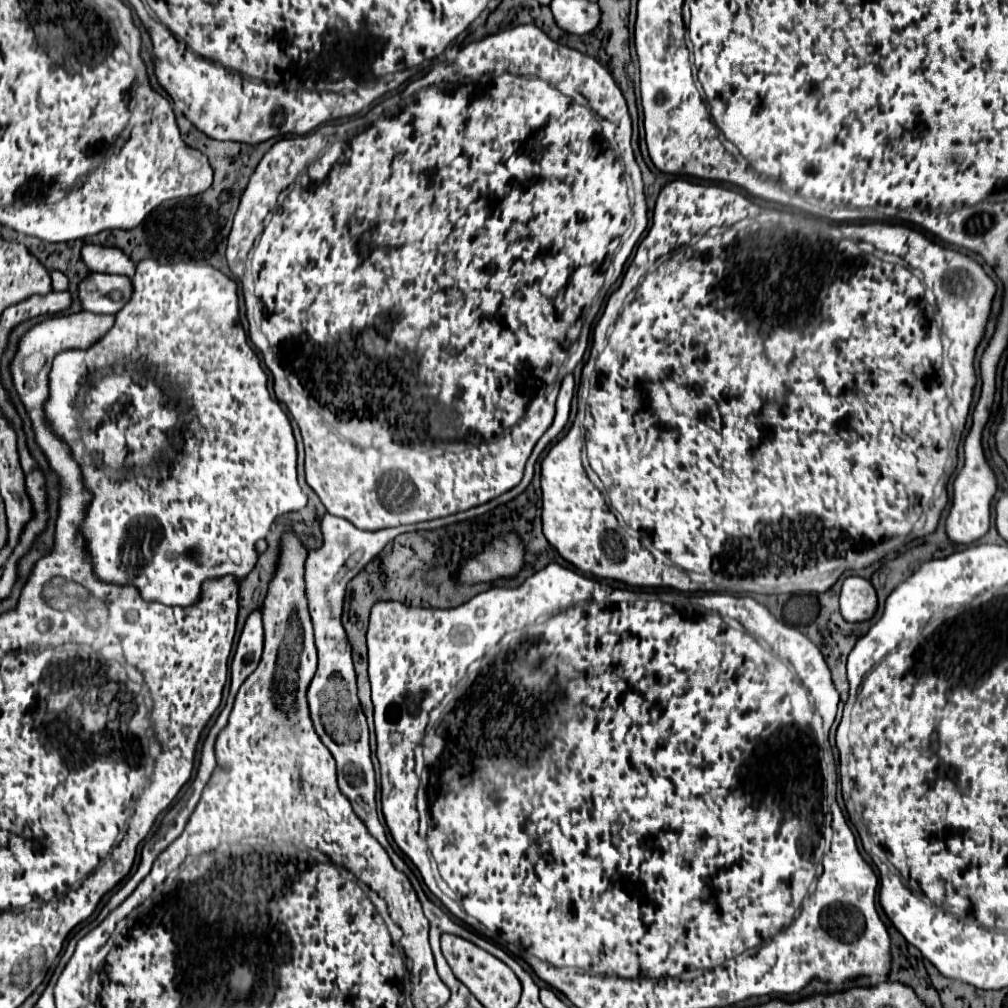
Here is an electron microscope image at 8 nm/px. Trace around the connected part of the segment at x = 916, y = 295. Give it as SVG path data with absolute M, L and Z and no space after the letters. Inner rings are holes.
M680 177L680 178L677 178L677 179L675 179L675 180L674 180L674 181L672 181L672 183L668 183L668 185L666 185L666 187L664 187L664 189L662 189L662 191L660 191L660 195L658 195L658 199L656 199L656 203L658 203L658 205L656 205L656 209L654 209L654 217L652 217L652 227L650 227L650 231L648 231L648 235L646 235L646 237L644 237L644 239L642 239L642 243L640 243L640 244L639 244L639 247L638 247L638 251L636 251L636 255L634 255L634 259L632 259L632 263L630 263L630 267L628 267L628 271L626 271L626 275L624 275L624 276L623 276L623 280L622 280L622 285L620 285L620 289L618 289L618 291L616 291L616 293L612 293L612 295L614 295L614 297L612 297L612 299L610 299L610 301L608 301L608 303L606 303L606 309L604 309L604 313L602 313L602 317L600 317L600 321L598 321L598 323L596 323L596 327L594 327L594 335L592 335L592 347L590 347L590 356L589 356L589 359L588 359L588 361L587 361L587 362L586 362L586 364L585 364L585 365L584 365L584 367L585 367L585 368L583 368L583 370L582 370L582 376L581 376L581 382L580 382L580 383L583 383L583 384L580 384L580 386L579 386L579 388L578 388L578 391L577 391L577 392L582 392L582 394L581 394L581 395L580 395L580 397L579 397L579 393L578 393L578 407L579 407L579 408L578 408L578 412L577 412L577 415L576 415L576 418L575 418L575 420L574 420L574 422L573 422L573 425L572 425L572 427L571 427L571 429L570 429L570 430L569 430L569 432L568 432L568 435L566 435L566 437L564 437L564 439L560 439L560 441L558 441L558 443L556 443L556 445L554 445L554 447L552 447L552 449L550 449L550 451L548 451L548 455L546 455L546 457L544 457L544 461L542 461L542 463L541 463L541 477L540 477L540 483L541 483L541 490L542 490L542 503L544 503L544 507L542 507L542 515L541 515L541 519L542 519L542 525L544 525L544 535L546 535L546 539L548 539L548 541L550 541L550 545L552 545L552 547L556 547L556 551L558 551L558 553L560 553L560 555L562 555L562 557L564 557L564 559L566 559L566 561L570 561L570 563L572 563L572 565L574 565L574 567L578 567L578 569L580 569L580 571L584 571L584 573L592 573L592 575L596 575L596 577L606 577L606 579L616 579L616 581L622 581L622 583L628 583L628 585L632 585L632 587L672 587L672 589L678 589L678 591L681 591L681 592L687 592L687 593L695 593L695 592L716 592L716 591L717 591L717 592L718 592L718 593L724 593L724 592L727 592L727 593L764 593L764 595L772 595L772 593L796 593L796 591L806 591L806 593L812 593L812 591L816 591L816 593L822 593L822 591L828 591L828 589L830 589L830 587L832 587L832 585L834 585L834 583L836 583L836 579L838 579L838 577L840 577L840 575L842 575L842 573L844 573L844 571L846 571L846 569L860 569L860 567L868 567L868 565L870 565L870 563L874 563L874 561L878 561L878 559L882 559L882 557L880 557L880 551L876 551L876 549L878 549L878 547L880 547L880 543L882 543L882 541L884 541L884 539L890 539L890 537L902 537L902 535L908 535L908 533L910 533L910 531L912 531L912 529L922 529L922 535L928 535L928 533L932 533L932 531L934 531L934 529L936 529L936 525L938 525L938 519L940 519L940 513L942 513L942 509L944 509L944 507L946 507L946 501L948 501L948 495L946 495L946 484L947 484L947 482L948 482L948 479L949 479L949 478L950 478L950 476L951 476L951 475L952 475L952 474L950 474L950 475L949 475L949 474L948 474L948 473L946 473L946 472L945 472L945 471L946 471L946 470L945 470L945 468L946 468L946 464L947 464L947 461L948 461L948 458L949 458L949 452L948 452L948 441L950 441L950 437L952 437L952 427L954 427L954 439L958 439L958 437L960 437L960 433L962 433L962 429L964 429L964 423L966 423L966 417L968 417L968 409L970 409L970 403L972 403L972 389L974 389L974 383L976 383L976 377L974 377L974 367L972 367L972 363L974 363L974 351L976 351L976 345L978 345L978 343L980 343L980 339L982 339L982 335L984 335L984 325L986 325L986 319L988 319L988 315L990 315L990 305L992 305L992 293L996 293L996 283L994 283L994 281L992 281L992 279L990 279L990 277L988 277L988 275L986 275L986 273L984 273L984 269L982 269L982 267L980 267L980 265L978 265L978 263L976 263L976 261L974 261L974 259L970 259L970 257L966 257L966 255L962 255L962 253L958 253L958 251L952 251L952 249L948 249L948 247L942 247L942 245L938 245L938 243L932 243L932 241L930 241L930 239L926 239L926 237L924 237L924 235L922 235L922 233L918 233L918 231L914 231L914 229L910 229L910 227L904 227L904 225L886 225L886 223L862 223L862 225L852 225L852 239L858 239L858 241L868 241L868 243L872 243L872 245L874 245L874 247L876 247L876 249L880 249L880 251L884 251L884 253L892 253L892 255L898 255L898 257L902 257L902 259L904 259L904 261L906 261L906 263L908 263L908 265L910 265L910 267L918 267L918 269L920 269L920 271L922 271L922 273L924 273L924 283L926 283L926 287L928 287L928 289L932 289L932 291L934 291L934 295L936 295L936 307L938 307L938 315L940 315L940 317L942 317L942 331L944 331L944 333L946 333L946 337L948 337L948 339L950 339L950 341L952 341L952 345L950 345L950 349L948 349L948 357L950 357L950 363L952 363L952 367L954 367L954 373L956 373L956 377L954 377L954 385L952 385L952 387L951 387L951 389L950 389L950 390L949 390L949 393L948 393L948 394L949 394L949 396L948 396L948 397L949 397L949 398L948 398L948 397L946 397L946 391L944 391L944 387L942 387L942 381L940 381L940 375L942 375L942 371L940 371L940 367L942 367L942 366L951 366L951 364L950 364L950 363L949 363L949 364L947 364L947 363L946 363L946 362L945 362L945 364L943 364L943 365L942 365L942 343L940 343L940 333L938 333L938 327L936 327L936 323L934 323L934 309L932 309L932 307L930 307L930 305L928 305L928 303L926 303L926 301L924 301L924 285L922 285L922 283L920 283L920 281L918 281L918 279L916 279L916 277L914 277L914 275L913 275L913 274L912 274L912 273L911 273L911 271L908 271L908 268L906 268L906 267L905 267L905 266L902 266L902 265L894 265L894 263L886 263L886 261L882 261L882 259L878 259L878 257L874 257L874 255L872 255L872 253L864 253L864 251L860 251L860 249L842 249L842 247L856 247L856 243L854 243L854 241L852 241L852 239L848 239L848 237L840 237L840 235L838 235L838 233L834 233L834 231L838 231L838 225L834 225L834 223L828 223L828 221L822 221L822 219L814 219L814 217L808 217L808 213L806 213L806 212L803 212L803 211L801 211L801 210L800 210L800 209L797 209L797 208L796 208L796 209L795 209L795 208L792 208L792 207L786 207L786 205L785 205L785 206L784 206L784 205L780 205L780 204L779 204L779 203L774 203L774 202L769 202L769 201L764 201L764 202L762 202L762 203L761 203L761 204L754 204L754 202L753 202L753 201L752 201L752 199L751 199L751 198L749 198L749 197L748 197L748 196L747 196L747 195L746 195L746 194L745 194L745 193L744 193L744 192L741 192L741 191L732 191L732 189L726 189L726 187L720 187L720 185L698 185L698 183L690 183L690 181L688 181L688 180L685 180L685 179L684 179L684 178L682 178L682 177ZM796 281L800 281L800 283L802 283L802 281L804 281L804 283L806 283L806 289L802 289L802 287L800 287L800 285L798 285L798 283L796 283ZM634 285L638 285L638 287L636 287L636 295L634 295L634 299L632 299L632 301L630 301L630 303L628 303L628 305L626 305L626 309L622 309L622 305L624 305L624 299L626 299L626 295L628 295L628 291L632 291L632 289L634 289ZM583 451L585 451L585 452L587 452L587 451L588 451L588 461L590 461L590 467L592 467L592 469L594 469L594 471L596 471L596 475L598 475L598 477L600 477L600 481L602 481L602 483L603 483L603 485L604 485L604 491L603 491L603 492L601 492L601 493L600 493L600 491L598 491L598 489L596 489L596 487L594 487L594 483L592 483L592 481L590 481L590 479L588 479L588 475L586 475L586 471L584 471L584 465L582 465L582 463L583 463L583 462L582 462L582 452L583 452Z

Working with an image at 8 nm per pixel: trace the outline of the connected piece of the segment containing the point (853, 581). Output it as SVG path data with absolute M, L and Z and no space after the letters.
M846 577L840 591L840 613L846 621L866 621L876 611L876 591L868 579Z

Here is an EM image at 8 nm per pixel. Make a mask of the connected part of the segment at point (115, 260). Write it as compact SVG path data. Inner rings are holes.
M84 245L82 261L90 271L96 273L116 273L116 275L134 275L134 261L130 261L120 249L116 247L100 247L100 245Z

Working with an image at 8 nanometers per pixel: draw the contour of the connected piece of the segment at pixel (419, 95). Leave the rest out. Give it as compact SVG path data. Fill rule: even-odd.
M516 25L512 29L488 35L480 41L474 41L474 43L466 45L464 49L458 51L454 61L436 65L428 75L424 75L422 79L412 81L410 85L406 85L404 91L400 91L392 97L386 97L382 103L372 107L364 117L350 119L348 123L320 125L314 133L308 133L308 135L284 137L274 147L270 147L270 151L260 159L258 167L254 169L254 173L252 173L252 177L250 177L250 181L248 181L248 185L246 185L242 197L240 197L240 205L238 205L238 211L234 215L234 223L232 223L232 229L230 229L230 235L228 235L226 259L228 259L230 271L242 281L242 291L244 291L244 301L246 301L246 317L248 323L250 323L250 339L262 351L264 363L274 377L276 399L282 401L288 407L290 415L294 417L294 421L300 427L304 447L306 447L306 483L314 489L314 493L320 497L322 505L326 507L326 511L330 515L344 517L352 525L356 525L358 529L378 531L378 529L386 529L386 527L398 527L398 525L406 525L406 523L420 523L420 521L430 521L430 519L448 517L448 515L454 515L454 513L460 513L460 511L468 511L472 507L478 507L482 503L488 503L488 501L500 497L502 493L510 491L512 487L516 487L522 481L524 465L526 465L536 441L552 425L562 379L567 374L573 373L576 366L582 361L589 344L592 323L610 287L622 274L624 261L628 259L630 251L634 249L636 241L640 239L640 235L647 227L647 206L646 201L644 201L642 175L628 175L628 173L641 173L640 167L635 161L631 138L632 120L628 107L626 107L626 99L622 97L622 91L614 83L612 75L594 57L582 55L576 49L570 49L566 45L560 45L560 43L552 41L536 25ZM564 89L578 91L580 95L584 95L588 99L588 105L596 115L616 123L615 141L618 143L618 153L602 137L600 125L576 125L576 127L572 125L568 129L558 129L558 125L560 127L570 125L570 103L576 103L570 95L564 93ZM287 188L290 189L290 193L286 195L286 199L282 199L282 203L278 203L280 193ZM334 425L344 425L344 427L350 427L350 429L338 429L336 431Z

